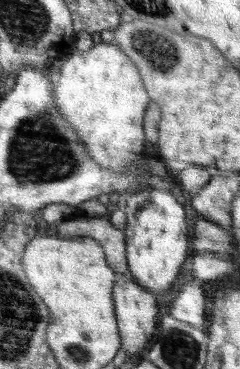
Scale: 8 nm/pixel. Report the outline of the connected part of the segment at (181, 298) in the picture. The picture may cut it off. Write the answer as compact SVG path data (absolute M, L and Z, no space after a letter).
M201 281L189 282L183 286L177 298L173 301L173 306L169 314L171 317L202 328L205 323L205 294L201 289Z

